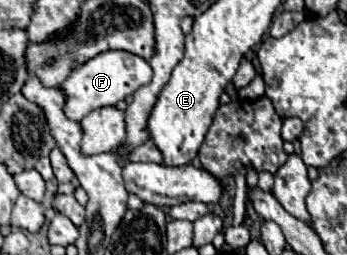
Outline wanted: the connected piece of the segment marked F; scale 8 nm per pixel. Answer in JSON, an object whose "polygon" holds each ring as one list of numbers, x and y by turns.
{"polygon":[[104,51,96,55,94,59,80,65,62,85,60,91,64,93,64,115,72,121,82,121,90,111,116,105,126,95,132,95,138,87,150,83,152,79,152,67,138,55,132,55,128,51]]}

